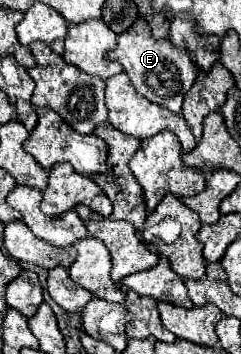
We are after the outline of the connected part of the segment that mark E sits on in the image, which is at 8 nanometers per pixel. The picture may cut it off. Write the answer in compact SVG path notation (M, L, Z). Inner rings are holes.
M138 17L128 29L130 31L118 35L118 45L108 53L108 57L122 63L138 93L142 93L148 101L154 101L180 115L182 99L198 75L198 69L192 63L188 51L174 47L170 39L154 39L148 23L142 17Z

